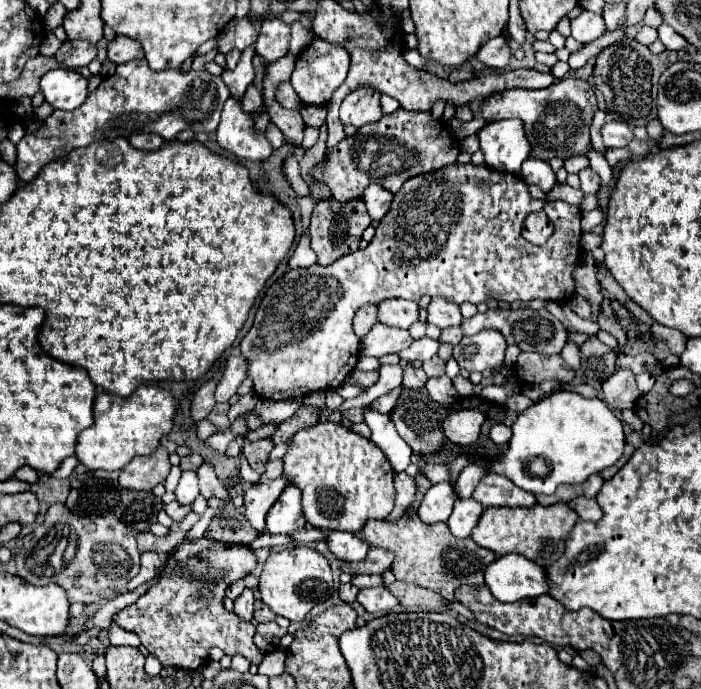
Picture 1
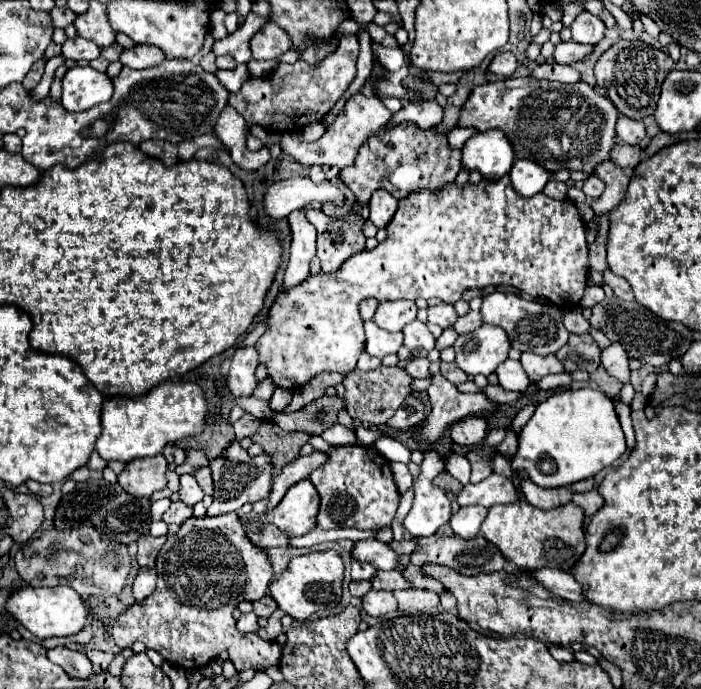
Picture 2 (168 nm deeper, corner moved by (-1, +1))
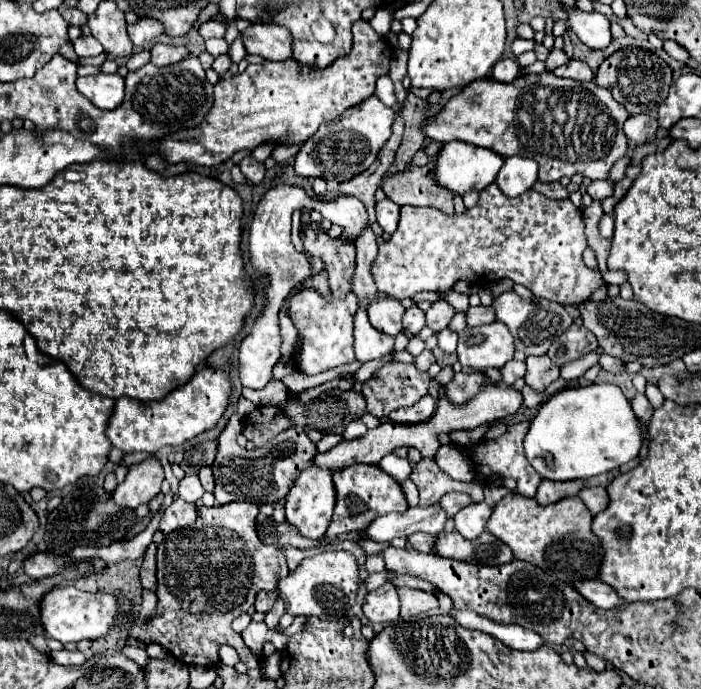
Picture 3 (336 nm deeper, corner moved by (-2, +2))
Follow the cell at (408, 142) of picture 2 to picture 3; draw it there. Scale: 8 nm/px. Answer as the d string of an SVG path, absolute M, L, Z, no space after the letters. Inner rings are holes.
M434 159L424 167L410 165L404 171L382 177L380 189L398 205L436 207L448 215L454 213L454 195L434 183Z

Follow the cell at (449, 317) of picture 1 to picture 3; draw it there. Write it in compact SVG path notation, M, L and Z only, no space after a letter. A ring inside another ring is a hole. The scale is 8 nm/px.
M440 299L438 303L432 303L430 309L426 311L426 325L438 333L438 331L446 329L446 325L452 321L454 313L456 313L454 307L448 305L444 299Z

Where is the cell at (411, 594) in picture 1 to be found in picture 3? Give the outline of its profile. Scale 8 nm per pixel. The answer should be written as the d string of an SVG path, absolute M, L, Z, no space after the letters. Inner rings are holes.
M400 587L398 597L400 597L400 617L404 621L414 621L420 615L424 615L424 613L428 613L428 611L438 607L436 595L426 593L426 591Z

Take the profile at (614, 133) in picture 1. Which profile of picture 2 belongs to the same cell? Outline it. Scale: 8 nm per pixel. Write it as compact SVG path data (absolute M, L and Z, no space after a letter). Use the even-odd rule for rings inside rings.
M619 116L617 120L617 138L625 144L639 144L647 136L645 124L639 120L631 120L627 116Z

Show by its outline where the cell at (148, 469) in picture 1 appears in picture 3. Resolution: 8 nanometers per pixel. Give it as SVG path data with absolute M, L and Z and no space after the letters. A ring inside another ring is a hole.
M156 455L146 457L142 463L136 463L128 469L126 479L114 489L112 499L120 507L136 509L142 503L148 503L160 493L160 483L164 481L164 469Z

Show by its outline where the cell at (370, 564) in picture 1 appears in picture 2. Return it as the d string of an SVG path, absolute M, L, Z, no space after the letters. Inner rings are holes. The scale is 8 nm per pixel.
M405 536L403 540L399 540L399 542L391 542L391 548L399 554L399 556L409 556L409 554L413 554L415 552L415 548L417 548L417 540L415 538L409 538L409 536Z

